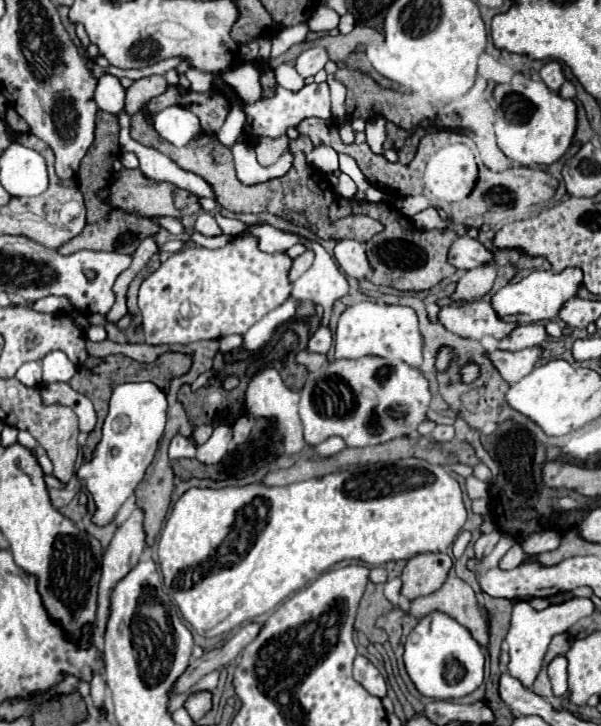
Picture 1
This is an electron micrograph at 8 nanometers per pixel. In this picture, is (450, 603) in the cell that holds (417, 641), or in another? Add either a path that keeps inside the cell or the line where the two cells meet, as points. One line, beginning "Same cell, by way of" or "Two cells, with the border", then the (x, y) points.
Two cells, with the border (419, 620), (431, 611), (442, 611), (453, 617), (461, 625), (464, 625), (466, 630), (469, 630), (470, 634), (486, 650)

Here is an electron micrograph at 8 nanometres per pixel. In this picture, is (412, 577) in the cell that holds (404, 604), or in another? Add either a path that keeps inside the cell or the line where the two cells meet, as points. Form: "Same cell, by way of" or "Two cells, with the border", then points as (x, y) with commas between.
Two cells, with the border (399, 579), (403, 581), (403, 587), (401, 587), (401, 595), (403, 595), (405, 599), (408, 599), (411, 602)

